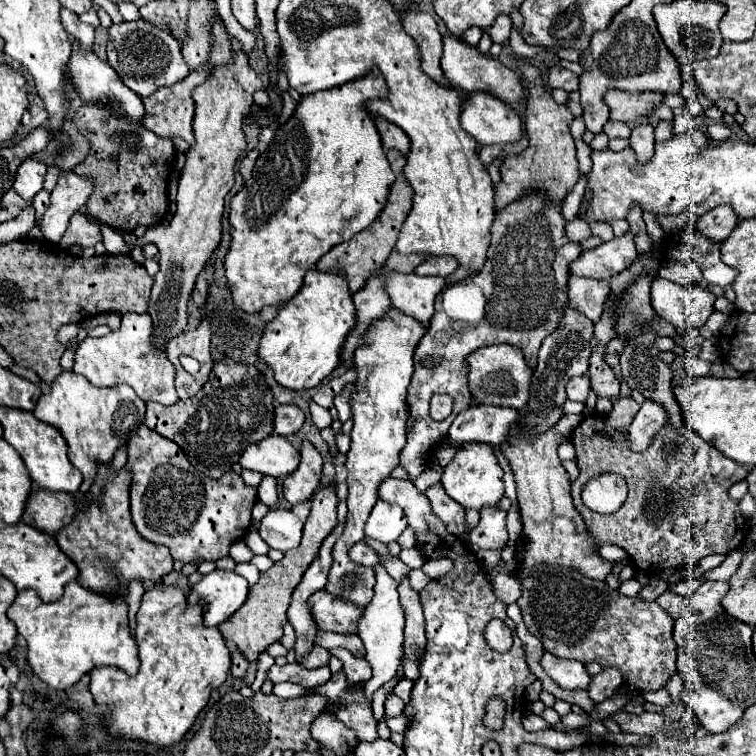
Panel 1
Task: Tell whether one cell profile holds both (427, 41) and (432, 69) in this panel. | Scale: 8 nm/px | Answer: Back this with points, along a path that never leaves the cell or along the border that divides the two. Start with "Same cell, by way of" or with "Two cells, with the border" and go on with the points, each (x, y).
Same cell, by way of (428, 55)

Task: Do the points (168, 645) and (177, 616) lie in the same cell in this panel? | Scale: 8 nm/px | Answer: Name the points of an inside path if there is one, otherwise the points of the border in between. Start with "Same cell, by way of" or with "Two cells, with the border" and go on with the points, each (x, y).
Same cell, by way of (172, 630)

